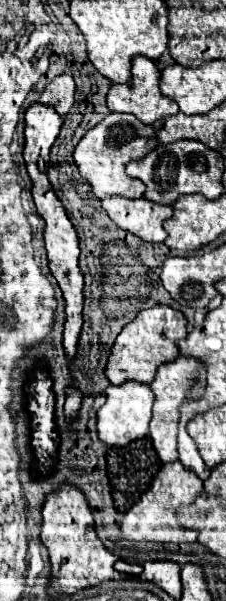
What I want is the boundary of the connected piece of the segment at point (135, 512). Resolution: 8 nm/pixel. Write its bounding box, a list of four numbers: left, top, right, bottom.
[121,462,203,544]

